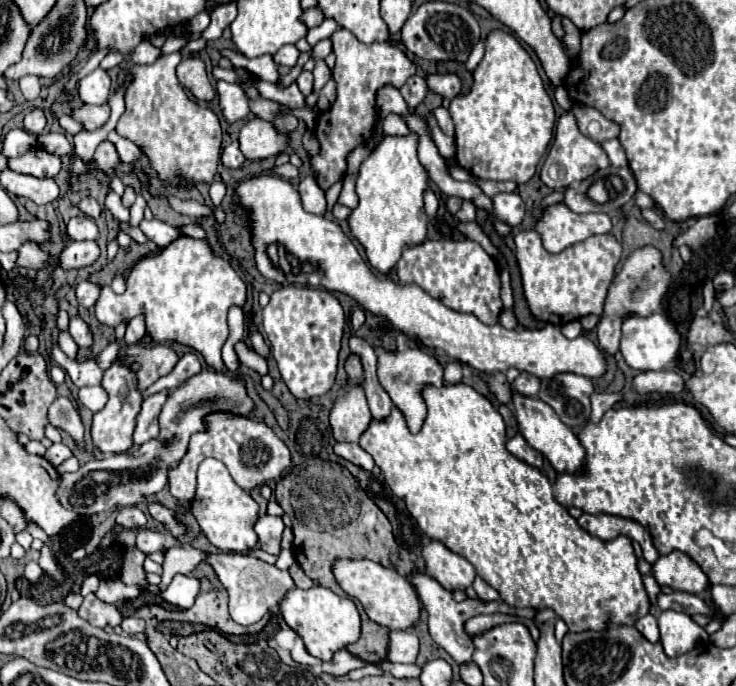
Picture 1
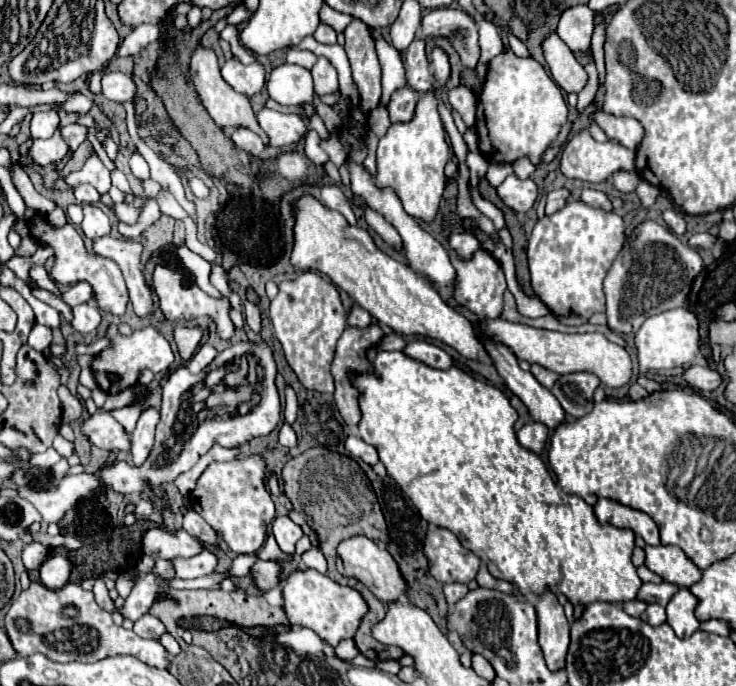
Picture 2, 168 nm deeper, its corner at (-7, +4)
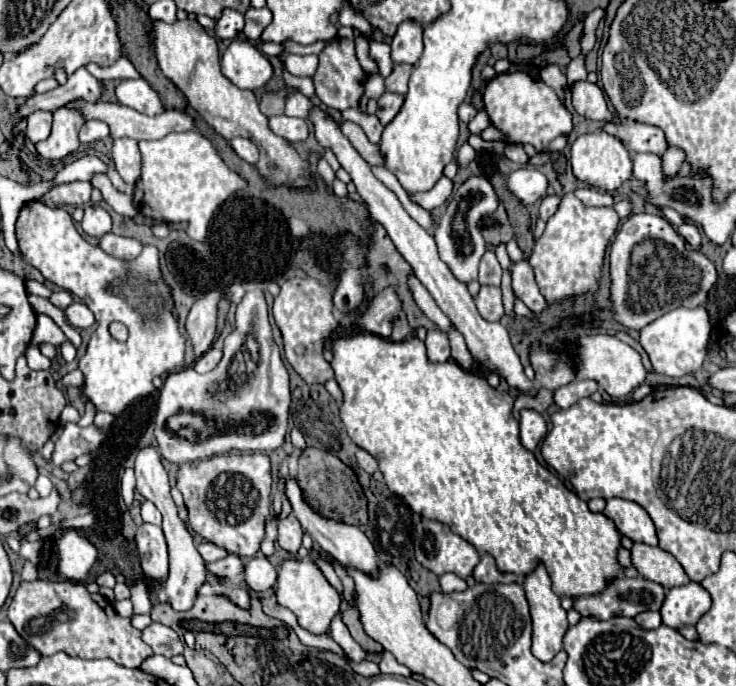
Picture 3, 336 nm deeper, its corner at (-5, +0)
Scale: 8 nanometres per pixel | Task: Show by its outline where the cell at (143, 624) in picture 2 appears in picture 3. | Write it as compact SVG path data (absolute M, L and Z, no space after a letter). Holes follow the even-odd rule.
M152 622L150 626L146 626L142 630L142 640L154 650L154 654L162 654L166 658L174 654L182 654L182 642L178 634L164 624Z

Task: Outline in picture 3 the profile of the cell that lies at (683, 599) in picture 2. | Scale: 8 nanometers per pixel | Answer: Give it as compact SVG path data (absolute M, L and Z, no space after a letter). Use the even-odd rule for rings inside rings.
M696 582L672 588L668 590L660 610L662 622L674 630L694 626L700 620L700 616L710 610L710 604L712 600L708 592Z

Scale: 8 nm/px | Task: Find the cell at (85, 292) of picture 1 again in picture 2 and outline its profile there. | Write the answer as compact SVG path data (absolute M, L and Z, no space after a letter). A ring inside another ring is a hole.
M78 282L74 286L70 286L66 292L60 294L62 302L66 302L68 306L76 306L76 304L82 304L82 302L88 302L92 298L92 288L86 284L86 282Z

